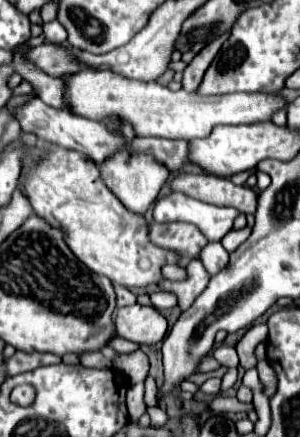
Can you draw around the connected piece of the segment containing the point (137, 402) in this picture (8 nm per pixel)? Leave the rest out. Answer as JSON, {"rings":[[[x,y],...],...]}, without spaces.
{"rings":[[[144,382],[133,385],[134,386],[129,386],[126,395],[126,404],[128,408],[129,419],[131,421],[138,421],[147,410],[147,407],[144,403],[145,387]]]}

